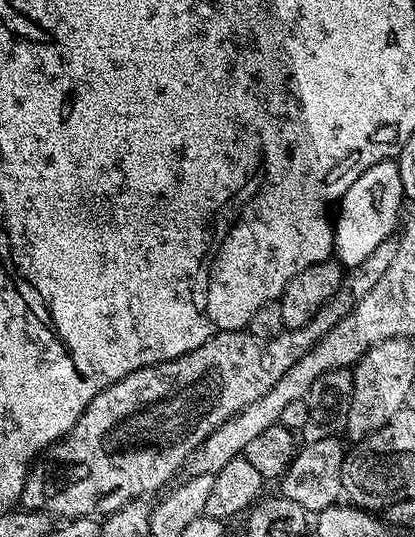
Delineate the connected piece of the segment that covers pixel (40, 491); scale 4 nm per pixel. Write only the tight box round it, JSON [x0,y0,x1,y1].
[19,239,398,521]

